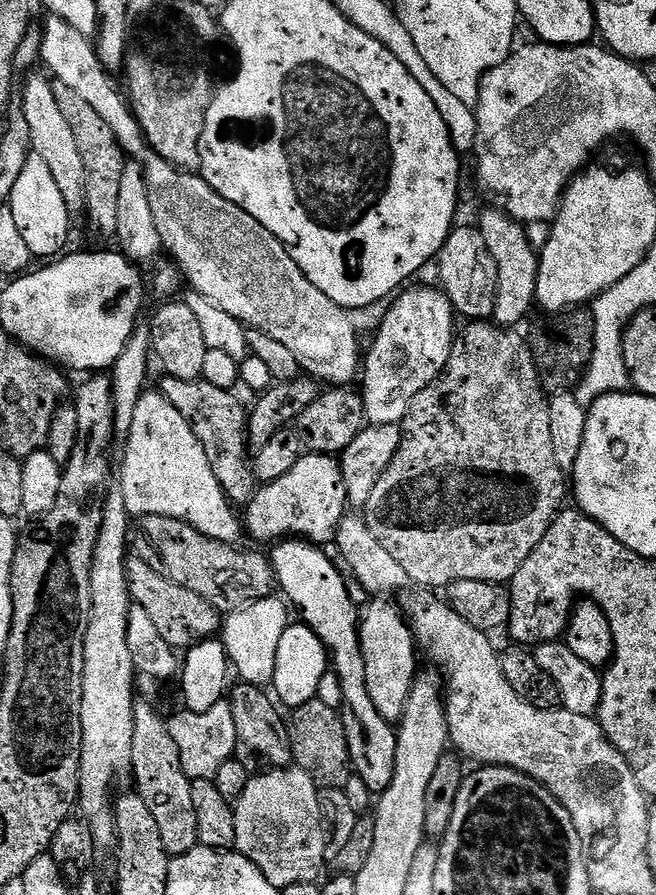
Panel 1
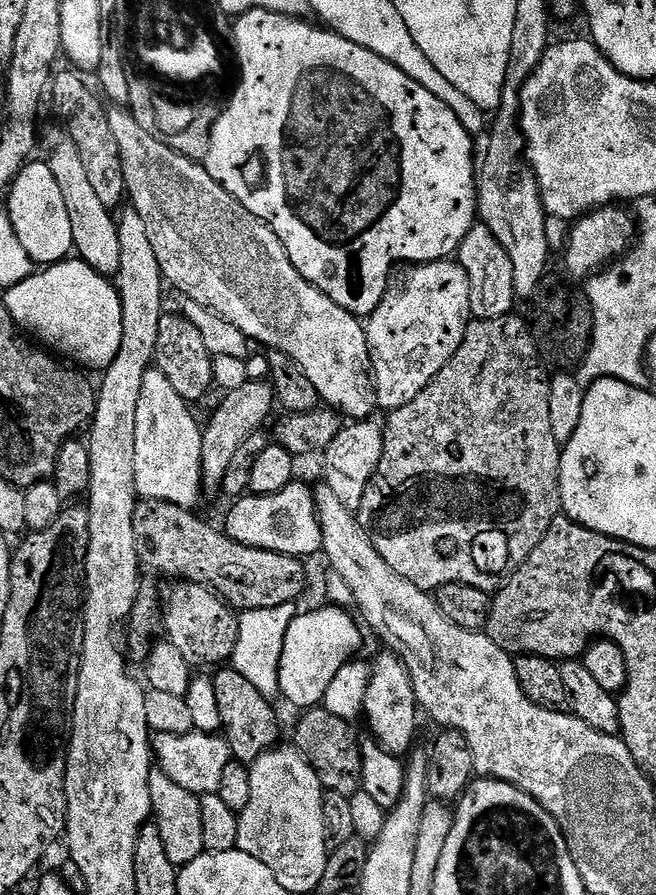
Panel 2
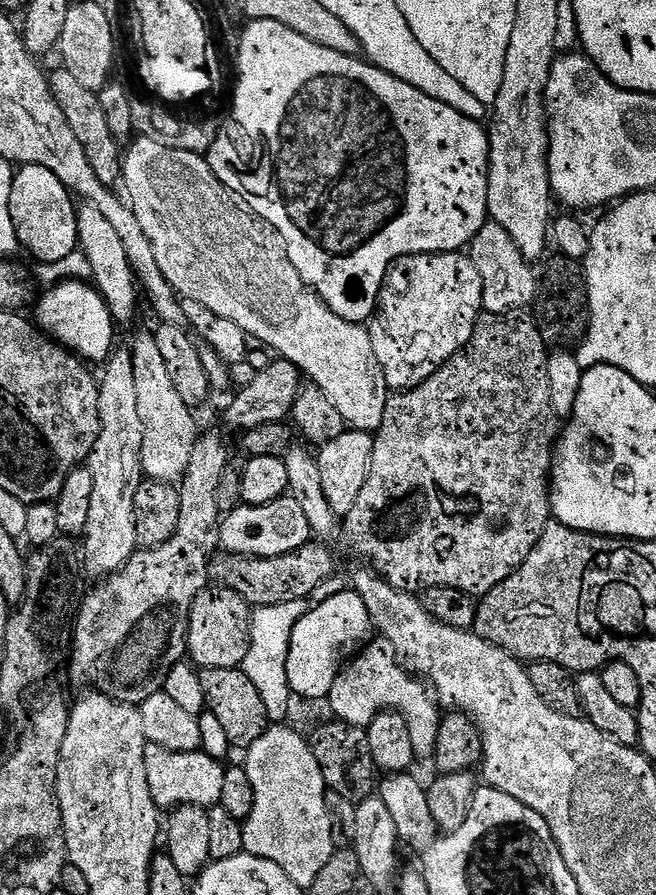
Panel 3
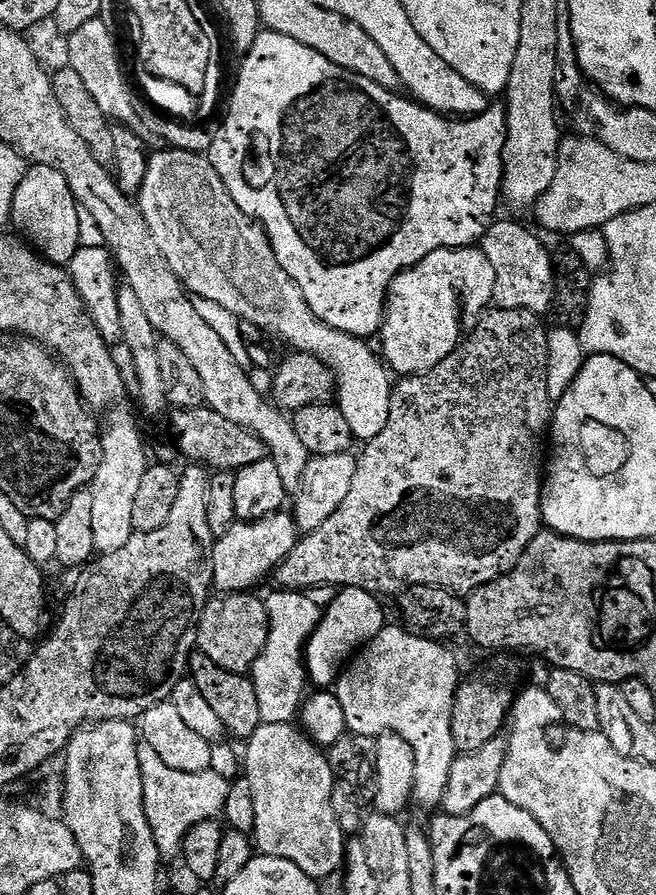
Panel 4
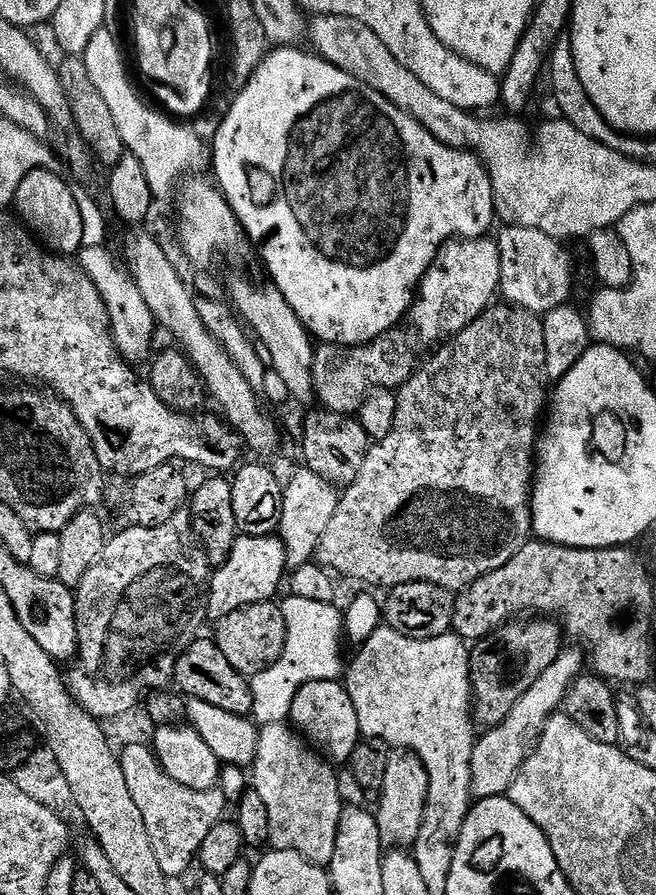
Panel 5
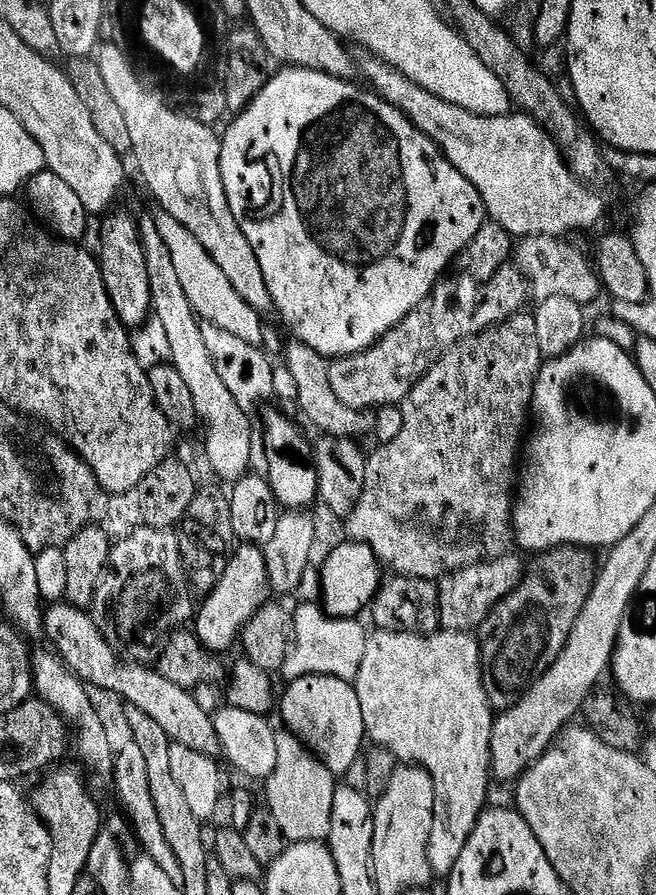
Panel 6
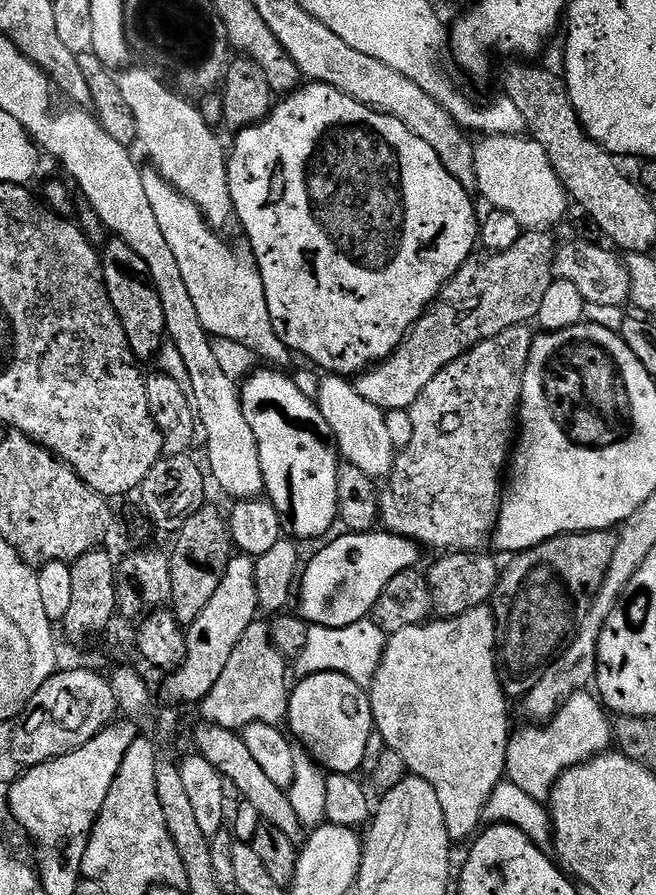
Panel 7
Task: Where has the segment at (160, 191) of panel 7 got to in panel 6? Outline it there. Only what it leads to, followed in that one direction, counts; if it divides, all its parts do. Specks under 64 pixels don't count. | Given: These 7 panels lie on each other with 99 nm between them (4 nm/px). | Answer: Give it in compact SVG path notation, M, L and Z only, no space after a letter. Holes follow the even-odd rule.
M160 214L155 217L155 222L158 234L162 234L162 242L166 242L166 247L170 249L170 259L173 260L178 279L182 282L182 290L186 290L186 298L190 298L190 306L194 306L196 315L201 321L213 323L214 326L221 327L222 330L242 338L245 342L263 345L264 324L260 321L263 320L261 313L255 312L250 302L246 302L242 294L234 290L230 278L222 274L218 262L210 258L202 242L198 242L198 238L194 238L194 234L190 234L190 230L186 230L186 226L178 222L178 218Z

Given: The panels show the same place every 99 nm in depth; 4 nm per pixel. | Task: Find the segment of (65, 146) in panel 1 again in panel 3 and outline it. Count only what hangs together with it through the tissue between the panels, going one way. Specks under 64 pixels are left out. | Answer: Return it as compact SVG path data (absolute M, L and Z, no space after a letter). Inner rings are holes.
M81 203L76 210L76 221L78 222L78 248L90 260L90 267L93 270L91 281L102 299L105 300L105 304L107 304L115 323L120 326L130 323L136 316L136 288L138 292L138 281L135 272L130 266L130 258L126 254L126 246L122 246L122 238L118 238L118 234L114 231L114 225L98 211L98 206L93 204Z

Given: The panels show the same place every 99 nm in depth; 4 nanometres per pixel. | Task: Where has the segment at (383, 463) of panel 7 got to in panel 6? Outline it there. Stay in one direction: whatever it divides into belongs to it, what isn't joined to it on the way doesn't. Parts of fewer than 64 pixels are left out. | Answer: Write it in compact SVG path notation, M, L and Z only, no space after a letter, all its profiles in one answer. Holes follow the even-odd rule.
M299 342L289 343L288 353L282 358L287 365L295 383L298 385L298 396L295 403L304 411L304 416L316 428L321 428L321 433L329 436L350 436L361 438L360 436L371 437L374 432L374 416L371 411L359 412L338 398L334 394L333 387L330 386L329 361L318 350L310 350L310 346Z

